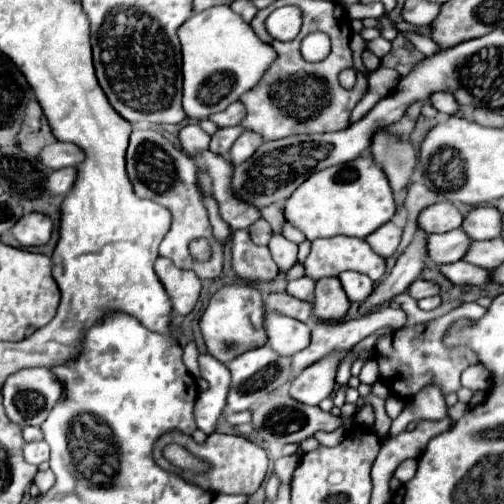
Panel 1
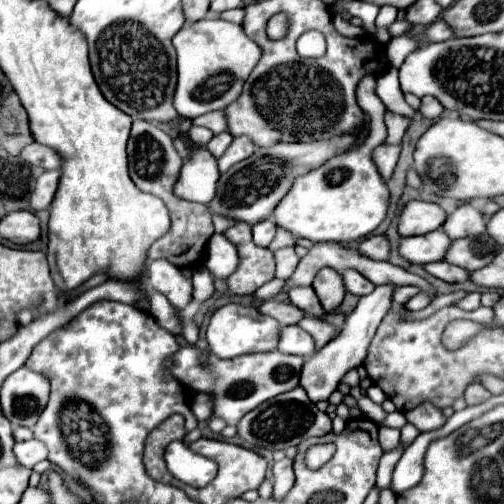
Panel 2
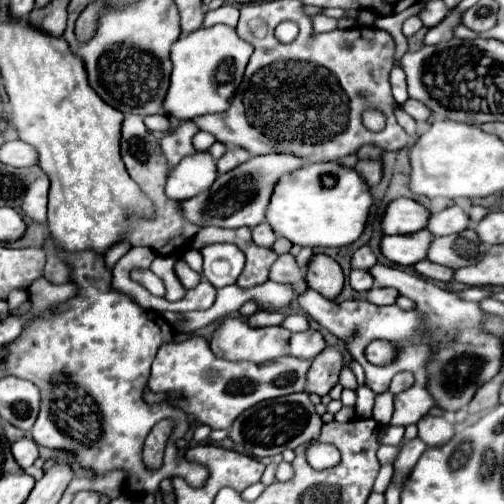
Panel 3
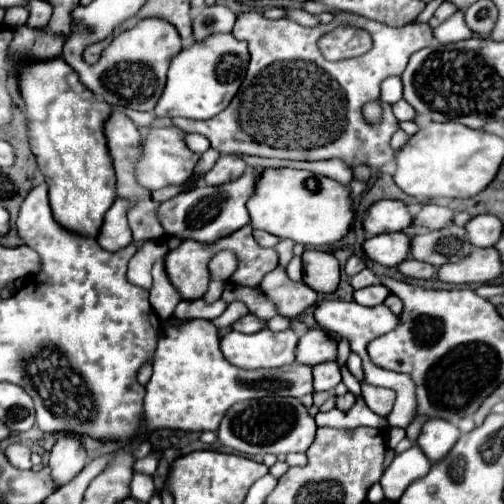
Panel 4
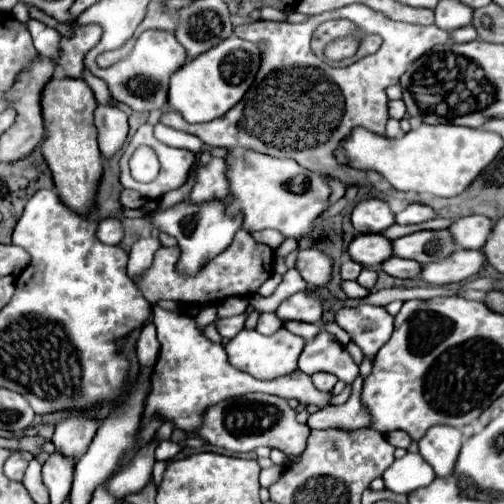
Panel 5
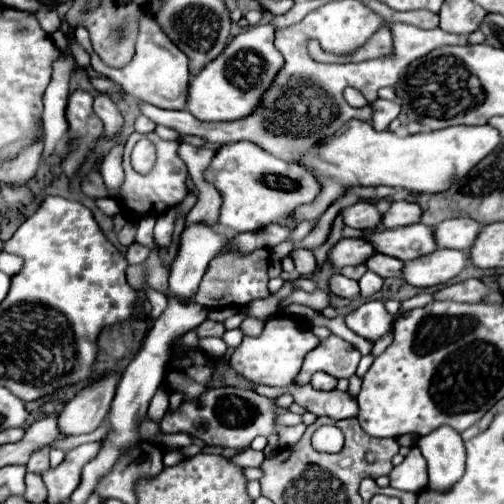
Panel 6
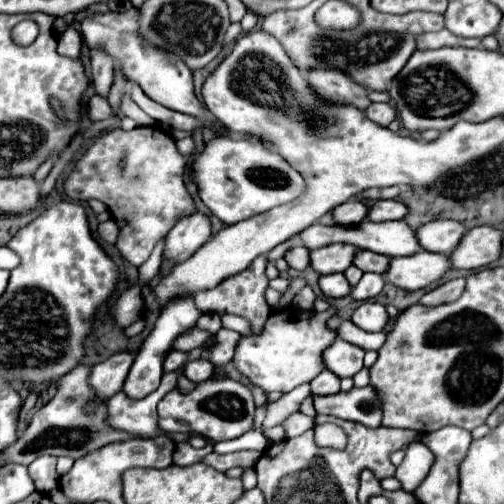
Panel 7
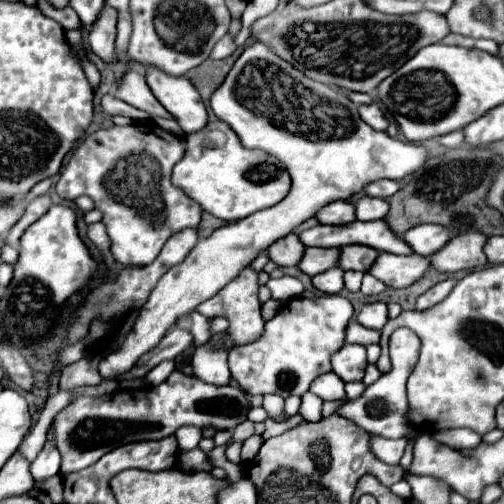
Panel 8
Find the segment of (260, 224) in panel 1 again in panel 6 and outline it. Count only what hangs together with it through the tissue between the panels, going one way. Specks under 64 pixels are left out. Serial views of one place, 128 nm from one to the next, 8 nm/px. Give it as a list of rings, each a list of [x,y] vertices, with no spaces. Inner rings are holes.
[[[362,120],[346,122],[334,136],[326,140],[326,144],[318,144],[308,154],[310,172],[322,182],[320,196],[306,206],[296,208],[292,226],[266,226],[256,232],[238,234],[232,244],[240,248],[240,252],[252,252],[258,248],[274,248],[284,242],[294,226],[302,220],[316,220],[338,196],[344,194],[348,186],[396,186],[410,192],[426,192],[436,194],[452,188],[460,178],[464,178],[480,160],[484,160],[496,146],[500,144],[500,134],[496,128],[484,126],[450,126],[444,130],[418,132],[412,136],[396,136],[390,130],[376,132],[372,124]]]

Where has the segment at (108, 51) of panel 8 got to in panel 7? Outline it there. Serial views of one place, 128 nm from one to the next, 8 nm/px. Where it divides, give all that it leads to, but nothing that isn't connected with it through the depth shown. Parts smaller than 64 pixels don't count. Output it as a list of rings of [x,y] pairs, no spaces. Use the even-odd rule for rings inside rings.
[[[92,50],[92,86],[98,96],[106,98],[114,82],[112,58],[102,50]]]

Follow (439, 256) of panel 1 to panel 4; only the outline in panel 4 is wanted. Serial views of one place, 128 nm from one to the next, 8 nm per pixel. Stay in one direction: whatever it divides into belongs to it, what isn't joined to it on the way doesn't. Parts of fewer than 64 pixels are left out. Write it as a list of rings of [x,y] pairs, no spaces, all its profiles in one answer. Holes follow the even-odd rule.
[[[392,232],[368,238],[362,248],[370,260],[376,260],[382,266],[398,266],[410,254],[410,240],[412,236],[404,232]]]

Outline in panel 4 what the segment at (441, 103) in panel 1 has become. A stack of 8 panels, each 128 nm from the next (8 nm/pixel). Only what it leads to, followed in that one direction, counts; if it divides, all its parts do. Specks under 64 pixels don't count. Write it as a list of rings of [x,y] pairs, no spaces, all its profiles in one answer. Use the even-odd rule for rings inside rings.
[[[400,100],[400,102],[396,102],[394,106],[394,114],[396,114],[396,118],[402,122],[402,120],[414,120],[414,116],[416,116],[416,110],[412,110],[412,106],[406,102],[406,100]]]

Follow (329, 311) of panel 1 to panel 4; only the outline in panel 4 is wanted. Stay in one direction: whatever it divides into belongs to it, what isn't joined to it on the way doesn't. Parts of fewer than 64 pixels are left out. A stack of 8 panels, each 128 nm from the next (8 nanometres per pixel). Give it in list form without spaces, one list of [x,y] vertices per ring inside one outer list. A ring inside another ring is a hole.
[[[306,250],[302,254],[304,272],[302,280],[318,294],[330,294],[340,284],[340,266],[334,254],[320,250]]]

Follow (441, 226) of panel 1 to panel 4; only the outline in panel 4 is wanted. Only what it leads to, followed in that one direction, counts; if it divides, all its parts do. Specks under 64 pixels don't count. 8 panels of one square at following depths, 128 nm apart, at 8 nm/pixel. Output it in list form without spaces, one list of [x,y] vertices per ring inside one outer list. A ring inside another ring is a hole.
[[[380,200],[370,206],[364,218],[364,230],[368,236],[402,232],[408,226],[412,226],[412,214],[402,200]]]

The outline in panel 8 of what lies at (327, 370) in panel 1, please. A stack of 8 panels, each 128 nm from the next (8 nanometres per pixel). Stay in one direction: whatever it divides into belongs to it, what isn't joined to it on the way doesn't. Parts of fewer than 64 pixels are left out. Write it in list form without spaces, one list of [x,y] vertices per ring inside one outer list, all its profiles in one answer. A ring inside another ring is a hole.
[[[328,372],[328,374],[318,376],[312,382],[310,392],[314,392],[316,396],[320,396],[322,400],[344,400],[346,398],[344,382],[334,372]]]

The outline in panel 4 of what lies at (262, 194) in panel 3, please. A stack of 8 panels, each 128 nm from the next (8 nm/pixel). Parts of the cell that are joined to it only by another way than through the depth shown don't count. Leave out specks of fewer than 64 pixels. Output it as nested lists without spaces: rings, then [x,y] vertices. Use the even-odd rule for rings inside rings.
[[[252,168],[238,176],[236,180],[230,180],[220,186],[196,186],[190,192],[184,192],[182,196],[174,196],[172,200],[164,202],[158,210],[160,224],[164,224],[164,230],[168,236],[176,238],[194,238],[200,242],[212,242],[220,236],[228,236],[236,232],[238,228],[250,224],[250,214],[246,208],[246,202],[254,194],[256,180],[260,180],[262,168]]]

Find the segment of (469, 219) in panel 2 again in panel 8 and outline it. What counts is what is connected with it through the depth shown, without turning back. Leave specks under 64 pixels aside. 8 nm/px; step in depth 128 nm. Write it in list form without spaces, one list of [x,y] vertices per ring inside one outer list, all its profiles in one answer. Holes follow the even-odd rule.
[[[364,196],[356,202],[356,216],[358,220],[380,220],[380,218],[386,218],[390,206],[386,200],[380,200],[380,198],[370,198],[370,196]]]

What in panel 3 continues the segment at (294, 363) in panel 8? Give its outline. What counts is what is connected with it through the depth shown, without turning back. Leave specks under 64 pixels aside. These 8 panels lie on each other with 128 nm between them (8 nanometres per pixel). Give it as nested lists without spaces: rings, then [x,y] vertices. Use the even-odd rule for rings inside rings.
[[[228,316],[214,330],[212,340],[210,340],[210,348],[218,358],[224,358],[224,360],[250,360],[250,362],[262,364],[262,362],[272,362],[288,352],[290,334],[292,332],[282,328],[282,326],[252,328],[252,326],[248,326],[244,316]]]

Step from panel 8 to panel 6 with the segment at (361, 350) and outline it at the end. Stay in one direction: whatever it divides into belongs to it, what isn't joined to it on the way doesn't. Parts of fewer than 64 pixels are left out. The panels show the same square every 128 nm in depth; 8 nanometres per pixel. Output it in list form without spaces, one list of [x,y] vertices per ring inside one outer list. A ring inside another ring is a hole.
[[[330,334],[312,352],[306,354],[302,370],[298,374],[300,384],[308,384],[314,372],[326,372],[334,378],[354,376],[360,362],[360,352],[346,340]]]

